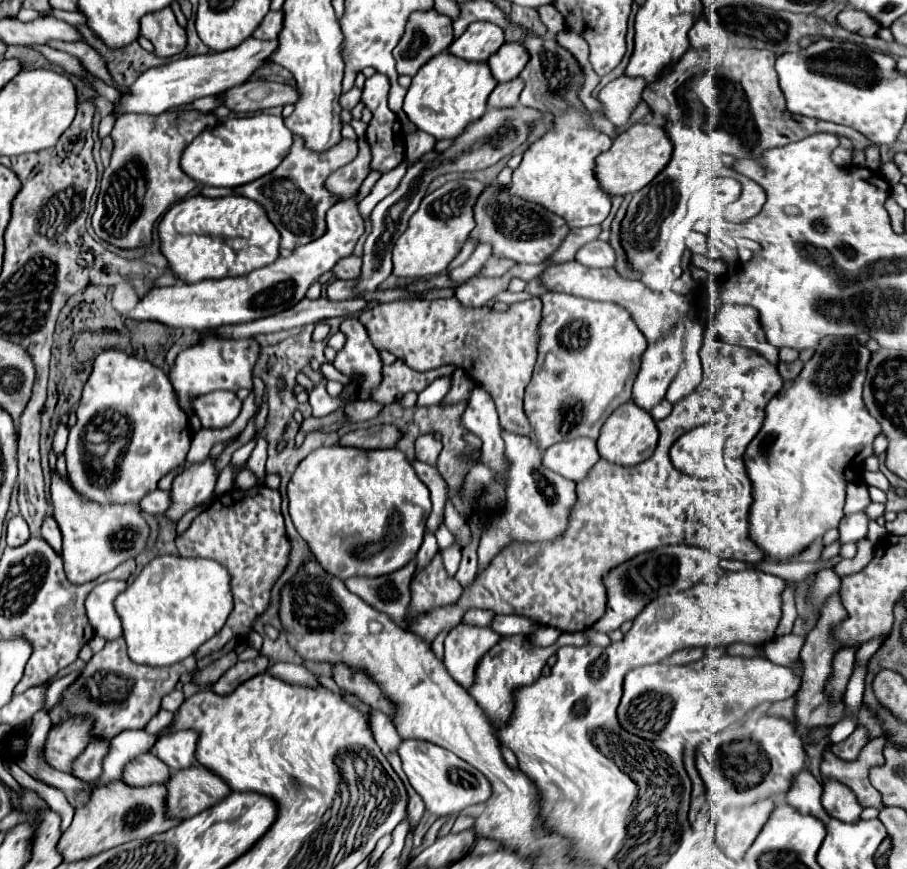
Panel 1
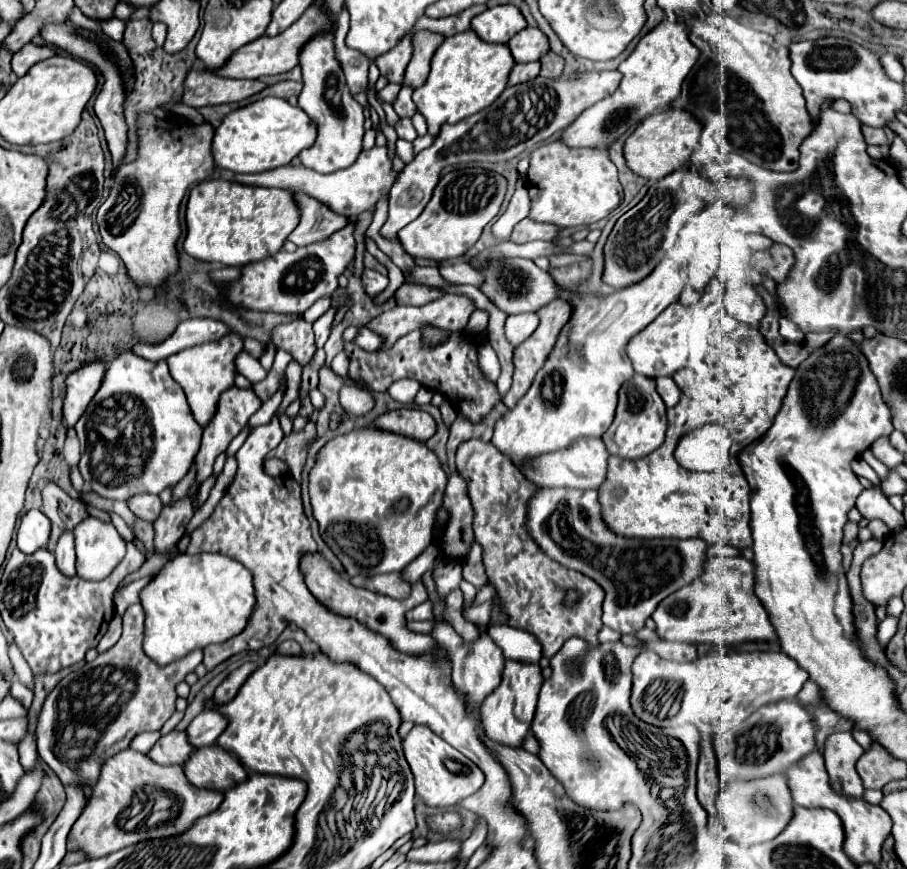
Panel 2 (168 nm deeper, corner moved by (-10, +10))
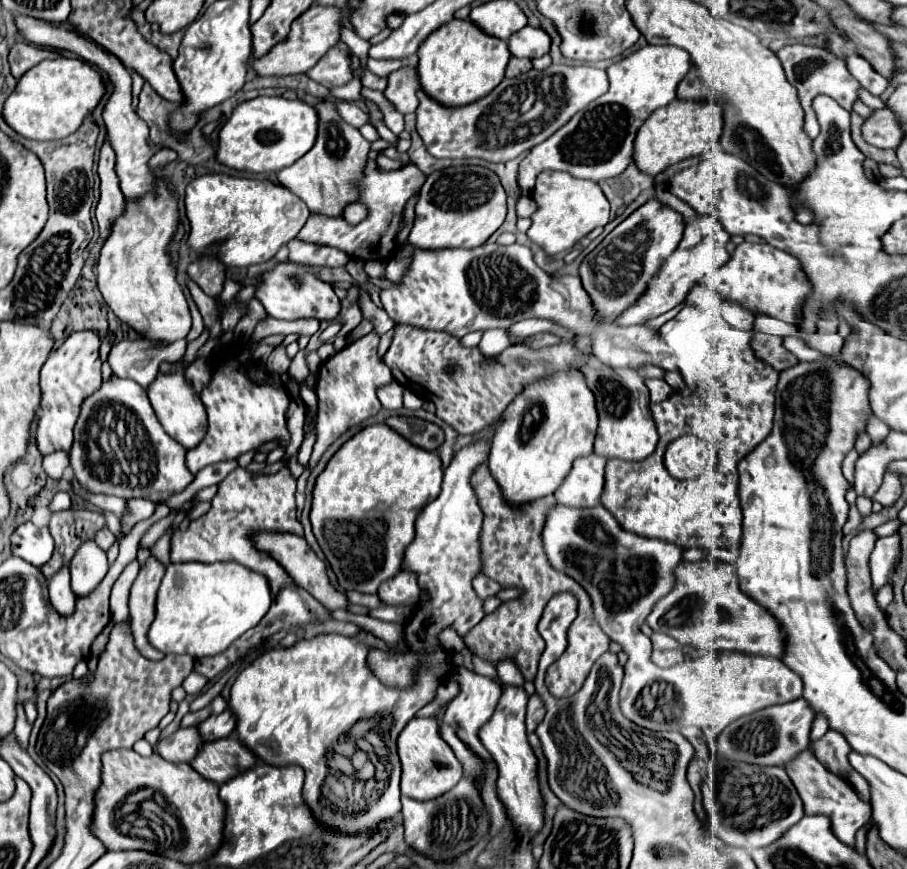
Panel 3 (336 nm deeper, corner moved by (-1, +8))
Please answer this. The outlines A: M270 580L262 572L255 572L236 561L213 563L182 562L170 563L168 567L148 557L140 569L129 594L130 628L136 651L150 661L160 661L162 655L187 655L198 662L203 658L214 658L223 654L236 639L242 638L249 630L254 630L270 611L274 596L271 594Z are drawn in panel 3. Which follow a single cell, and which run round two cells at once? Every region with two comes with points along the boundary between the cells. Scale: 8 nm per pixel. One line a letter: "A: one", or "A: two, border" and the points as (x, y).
A: two, border (166, 568), (155, 596), (154, 618), (146, 635), (147, 640), (161, 655)

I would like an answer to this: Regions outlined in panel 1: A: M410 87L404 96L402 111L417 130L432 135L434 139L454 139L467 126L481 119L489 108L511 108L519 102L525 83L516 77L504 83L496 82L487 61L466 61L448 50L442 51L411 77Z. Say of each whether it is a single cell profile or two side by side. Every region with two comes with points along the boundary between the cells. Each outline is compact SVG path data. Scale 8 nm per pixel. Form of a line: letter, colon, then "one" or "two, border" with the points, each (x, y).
A: two, border (498, 83), (489, 93), (486, 102), (488, 108)

